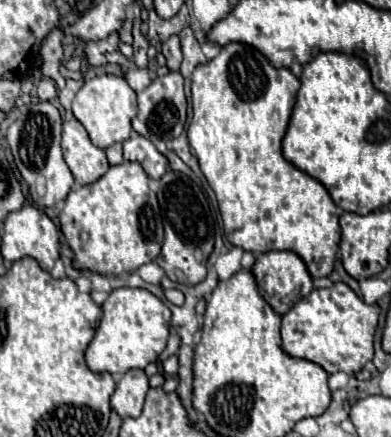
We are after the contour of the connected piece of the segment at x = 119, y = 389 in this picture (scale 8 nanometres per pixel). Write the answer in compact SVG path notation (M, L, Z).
M130 369L116 385L112 395L112 407L118 415L124 417L138 417L142 413L144 397L148 391L148 377L142 369Z

